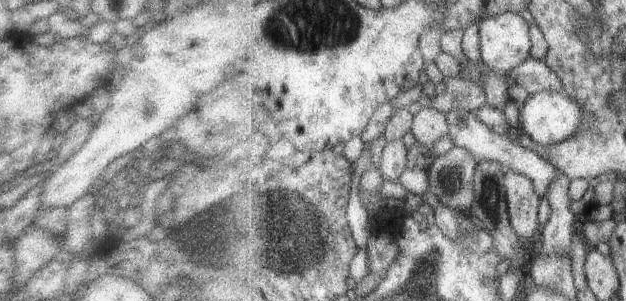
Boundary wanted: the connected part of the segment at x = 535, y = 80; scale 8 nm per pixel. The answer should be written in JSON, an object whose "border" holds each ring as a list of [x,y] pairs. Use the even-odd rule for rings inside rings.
{"border":[[[529,56],[526,61],[512,69],[509,75],[516,80],[517,85],[523,86],[531,95],[546,90],[562,93],[565,91],[559,75],[549,68],[545,60],[533,56]]]}

